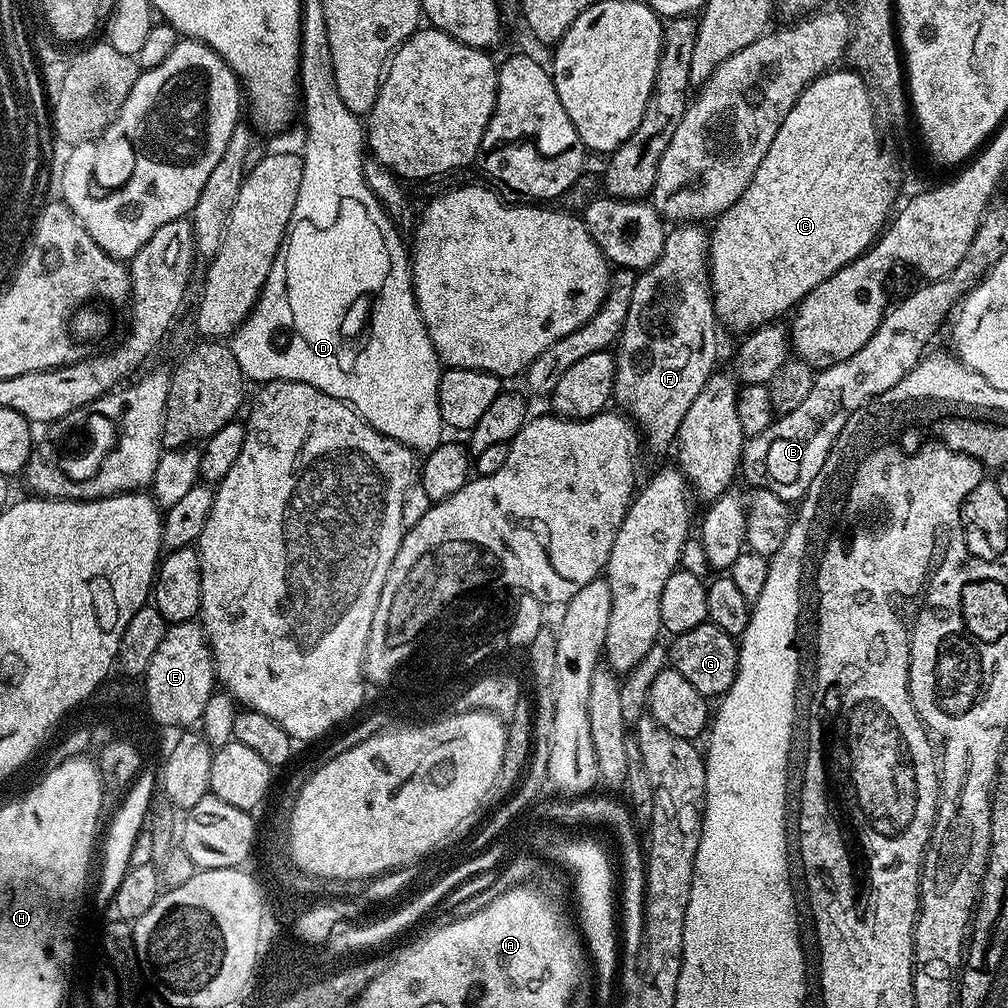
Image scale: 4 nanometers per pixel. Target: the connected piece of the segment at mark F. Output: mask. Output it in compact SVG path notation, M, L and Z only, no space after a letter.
M680 222L675 226L667 229L662 246L662 254L658 262L654 262L650 267L643 269L637 275L634 282L634 295L630 298L630 314L626 314L624 329L620 331L620 339L614 348L616 357L616 377L614 378L614 390L612 391L615 403L620 403L619 407L634 421L637 429L642 433L643 439L656 452L664 452L673 447L678 430L682 426L682 418L686 418L686 410L690 410L690 402L698 397L699 391L702 390L708 379L714 373L716 364L716 328L718 321L716 311L712 305L712 289L710 287L710 277L708 275L708 238L709 233L704 232L699 223Z

